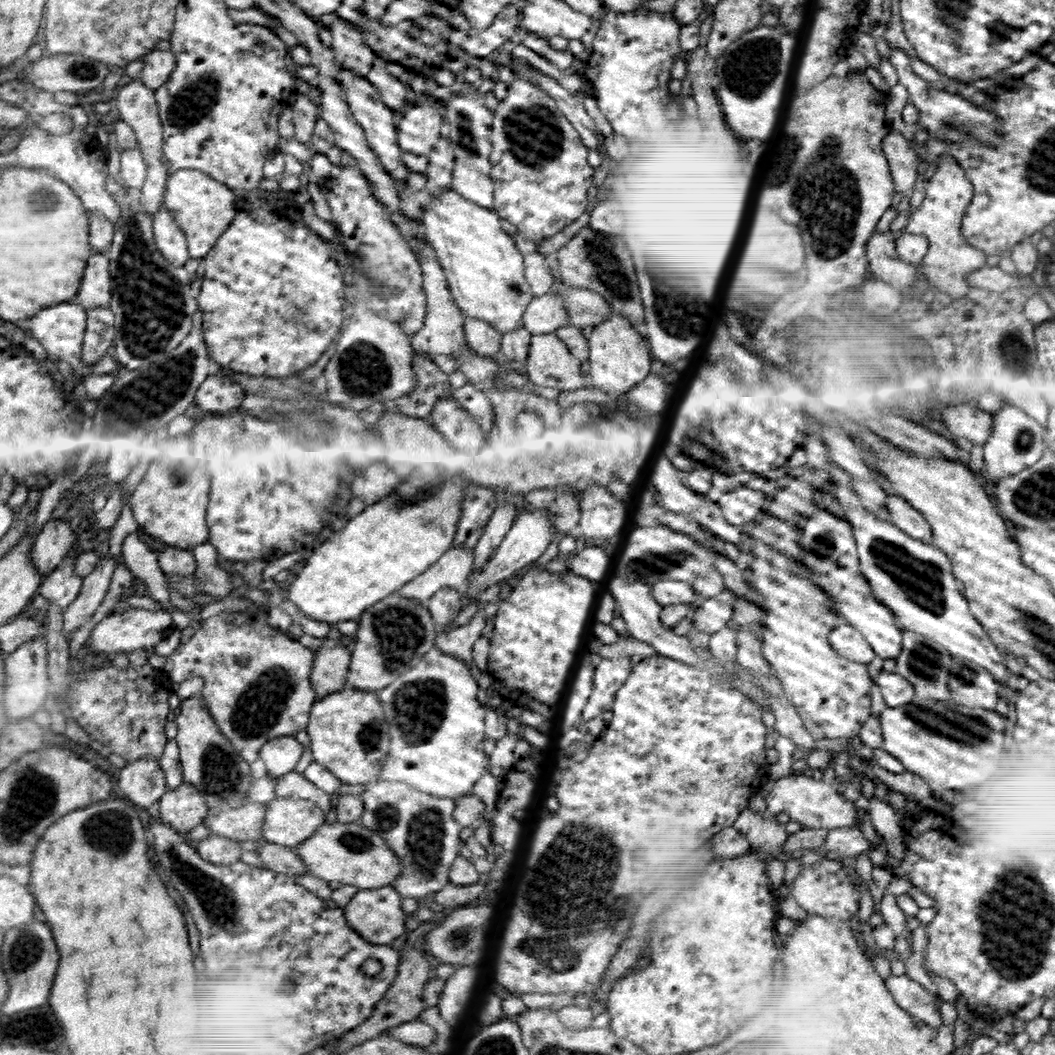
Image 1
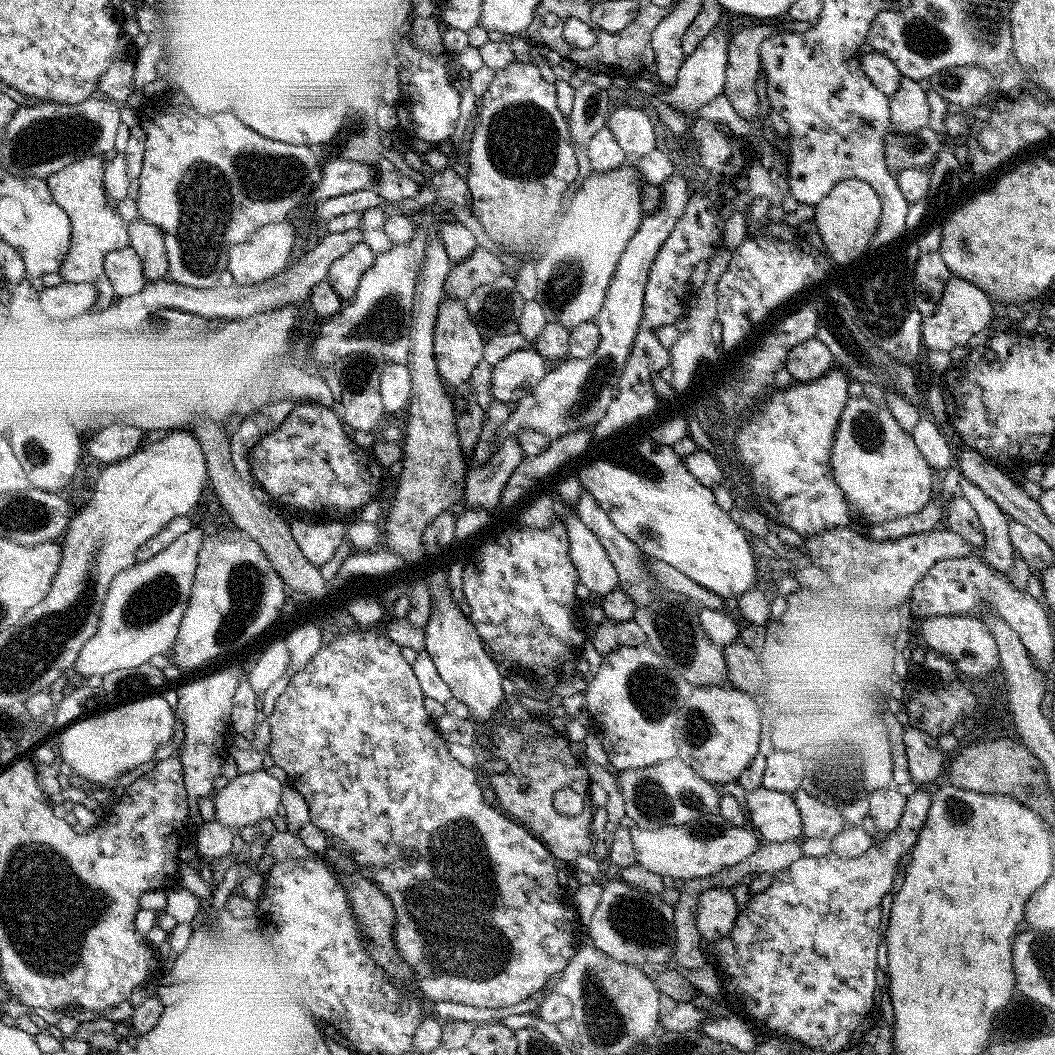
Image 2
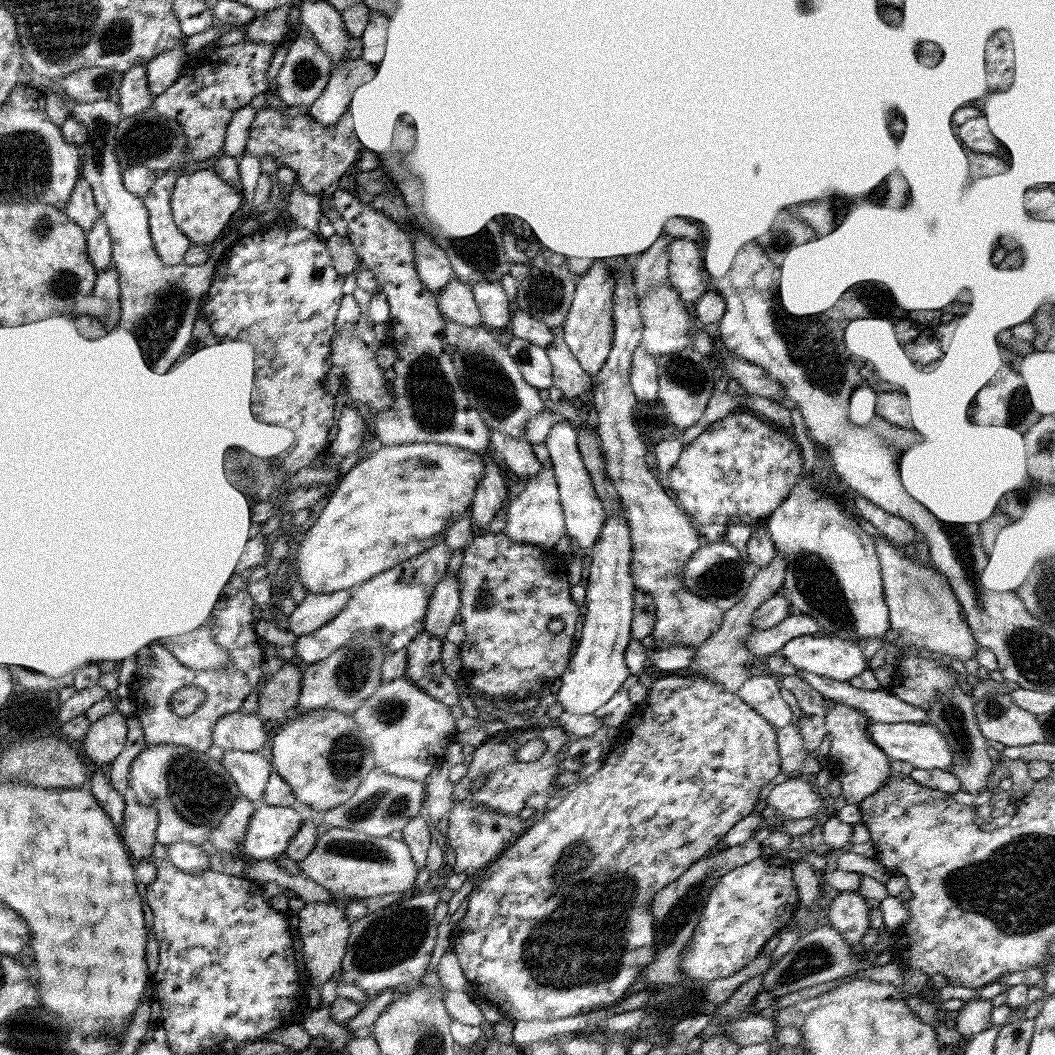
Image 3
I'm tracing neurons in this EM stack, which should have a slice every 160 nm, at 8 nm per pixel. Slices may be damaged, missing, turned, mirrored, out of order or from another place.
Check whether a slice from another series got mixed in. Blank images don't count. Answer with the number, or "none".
none

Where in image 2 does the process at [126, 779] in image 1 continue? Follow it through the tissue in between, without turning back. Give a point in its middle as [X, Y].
[924, 756]

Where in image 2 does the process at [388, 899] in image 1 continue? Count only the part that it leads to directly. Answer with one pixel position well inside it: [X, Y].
[715, 909]

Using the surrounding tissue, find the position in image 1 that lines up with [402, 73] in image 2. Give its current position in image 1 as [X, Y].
[655, 68]

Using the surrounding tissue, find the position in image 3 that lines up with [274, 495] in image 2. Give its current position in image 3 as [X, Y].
[782, 489]

